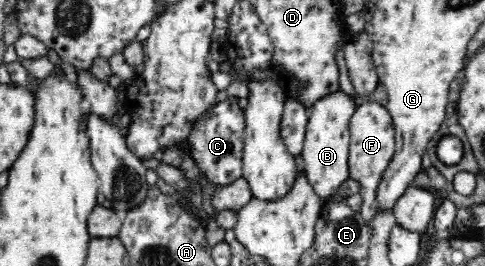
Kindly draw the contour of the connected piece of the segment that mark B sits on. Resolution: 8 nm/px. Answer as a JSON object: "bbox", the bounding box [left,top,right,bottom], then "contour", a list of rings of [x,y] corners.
{"bbox":[300,90,356,209],"contour":[[[338,90],[336,94],[328,96],[314,104],[308,112],[308,124],[304,138],[304,148],[300,153],[304,159],[306,178],[319,196],[322,209],[330,200],[338,199],[338,188],[350,178],[350,139],[349,120],[356,110],[354,97]]]}

